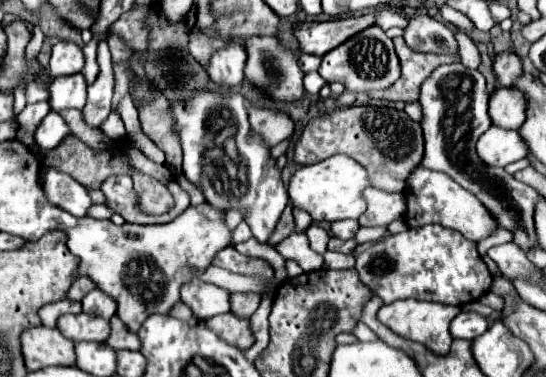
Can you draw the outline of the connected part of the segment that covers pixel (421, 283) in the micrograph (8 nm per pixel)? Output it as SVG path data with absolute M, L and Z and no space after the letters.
M424 225L420 229L408 229L406 233L398 233L388 237L382 243L372 245L364 253L356 257L356 269L360 275L360 281L378 297L384 299L384 303L392 303L398 299L420 299L420 301L434 301L444 305L464 305L470 301L480 299L484 293L492 287L492 275L482 261L480 253L476 251L476 243L462 237L458 231L446 229L442 225Z

